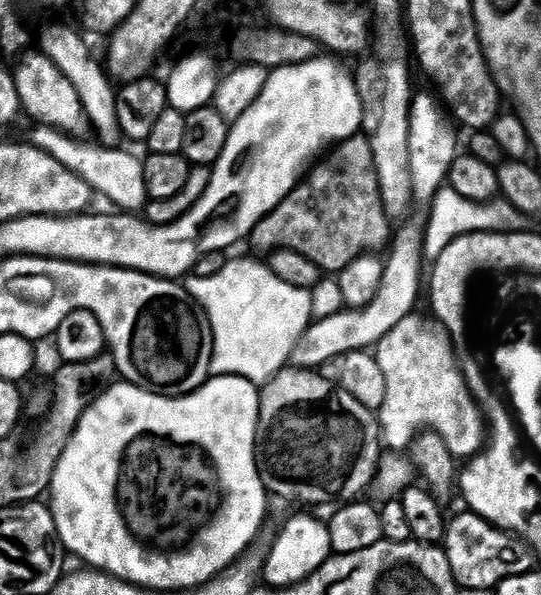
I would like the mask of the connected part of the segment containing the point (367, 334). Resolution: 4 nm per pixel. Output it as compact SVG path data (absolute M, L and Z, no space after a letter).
M407 226L396 233L391 255L386 255L383 268L383 283L377 296L367 306L358 308L343 308L340 314L331 314L328 318L312 321L301 340L296 344L291 354L290 365L300 370L315 370L322 368L326 362L333 360L333 356L348 354L354 350L367 350L378 347L379 341L401 324L415 309L415 301L419 298L419 281L424 281L423 253L424 231L415 226Z

